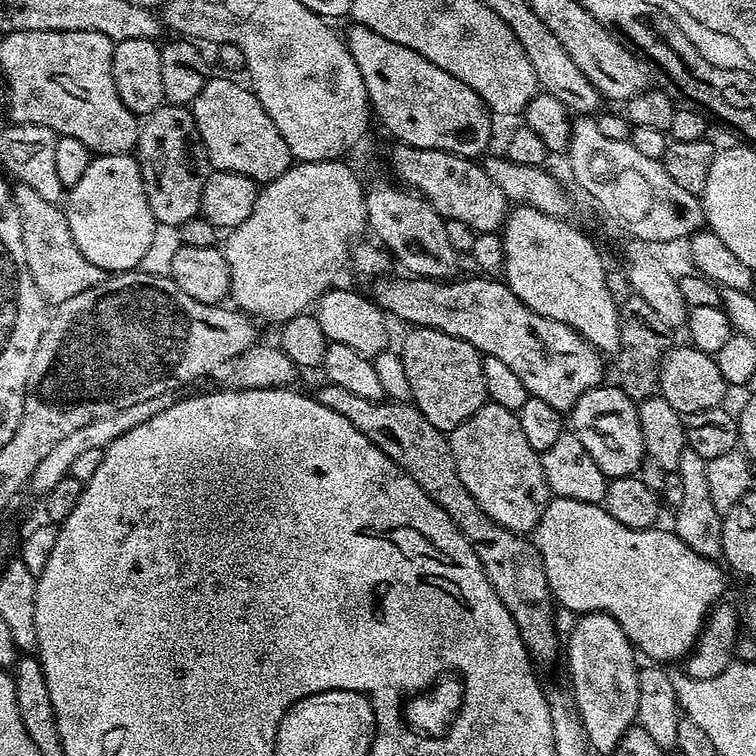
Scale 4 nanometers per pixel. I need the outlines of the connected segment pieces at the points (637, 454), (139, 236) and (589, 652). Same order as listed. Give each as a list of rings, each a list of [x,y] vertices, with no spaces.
[[[601,386],[586,390],[570,410],[570,431],[590,450],[590,458],[598,462],[605,476],[634,476],[646,457],[642,430],[638,426],[637,401],[630,399],[618,386]]]
[[[128,154],[97,155],[92,159],[86,174],[67,193],[66,215],[78,250],[106,274],[139,269],[157,225],[140,177],[140,165]]]
[[[589,612],[575,617],[572,632],[566,636],[566,660],[568,656],[568,672],[572,675],[570,695],[575,701],[580,723],[584,726],[585,741],[593,753],[615,753],[622,734],[633,727],[638,710],[638,674],[640,668],[636,664],[637,649],[622,626],[607,612]]]

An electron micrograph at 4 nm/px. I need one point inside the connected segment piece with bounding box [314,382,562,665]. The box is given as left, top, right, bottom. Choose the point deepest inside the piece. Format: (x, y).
(512, 563)

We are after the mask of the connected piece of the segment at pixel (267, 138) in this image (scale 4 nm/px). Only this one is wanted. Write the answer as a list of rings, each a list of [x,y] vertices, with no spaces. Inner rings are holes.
[[[213,75],[206,86],[202,86],[202,94],[190,105],[209,165],[217,172],[242,174],[260,186],[277,180],[294,163],[290,147],[251,87],[243,84],[243,88],[236,81],[239,79],[219,75]]]

